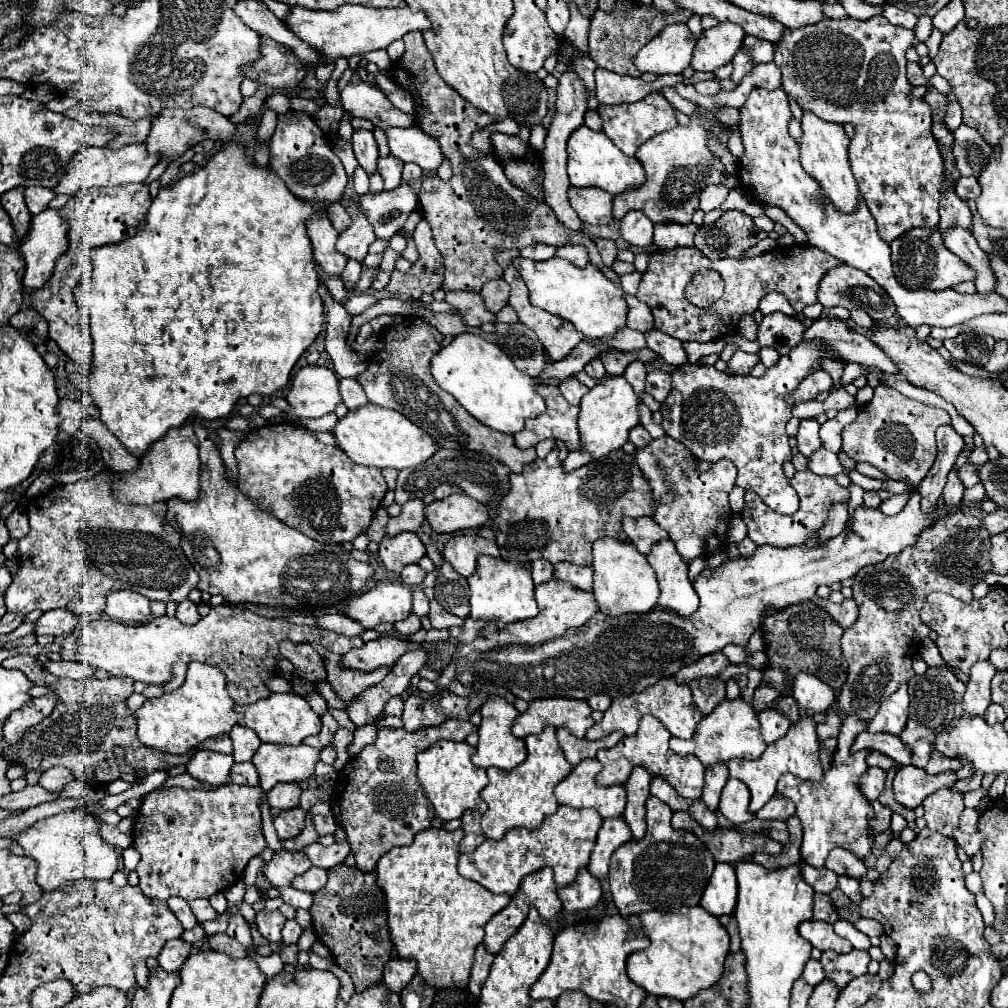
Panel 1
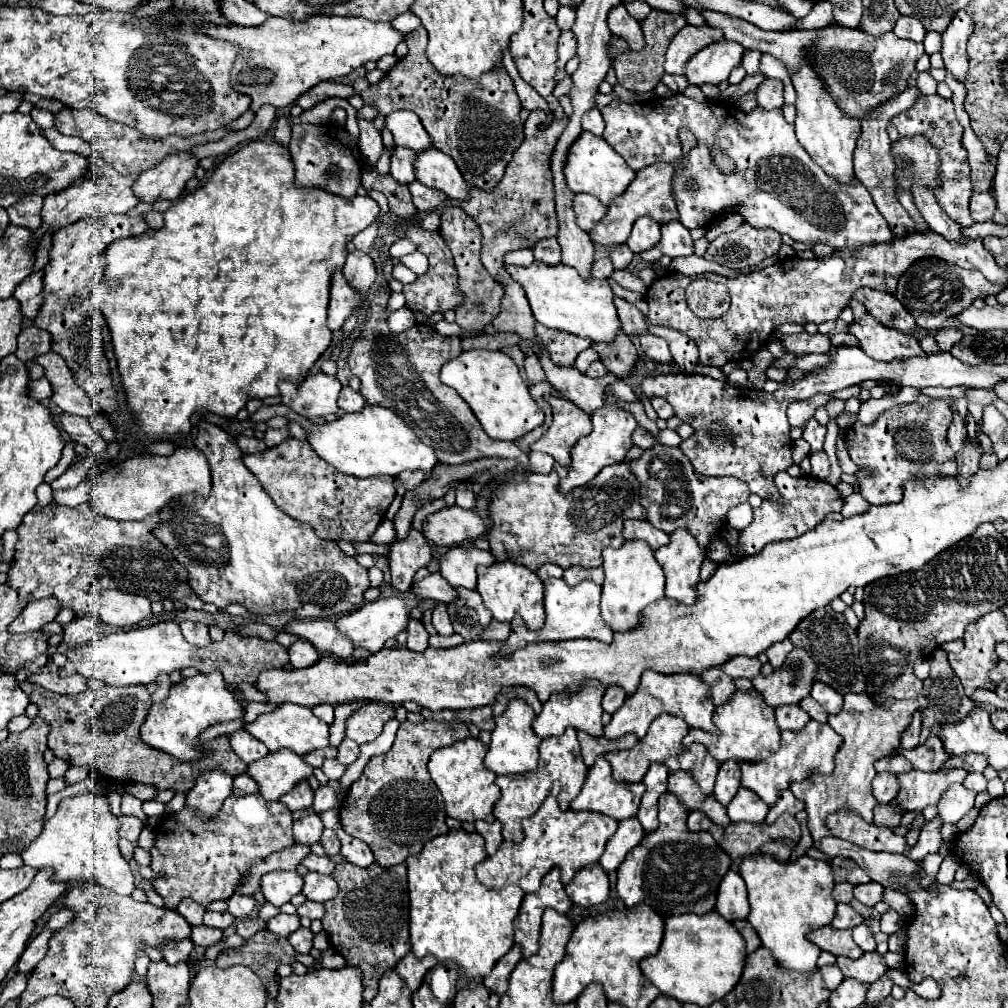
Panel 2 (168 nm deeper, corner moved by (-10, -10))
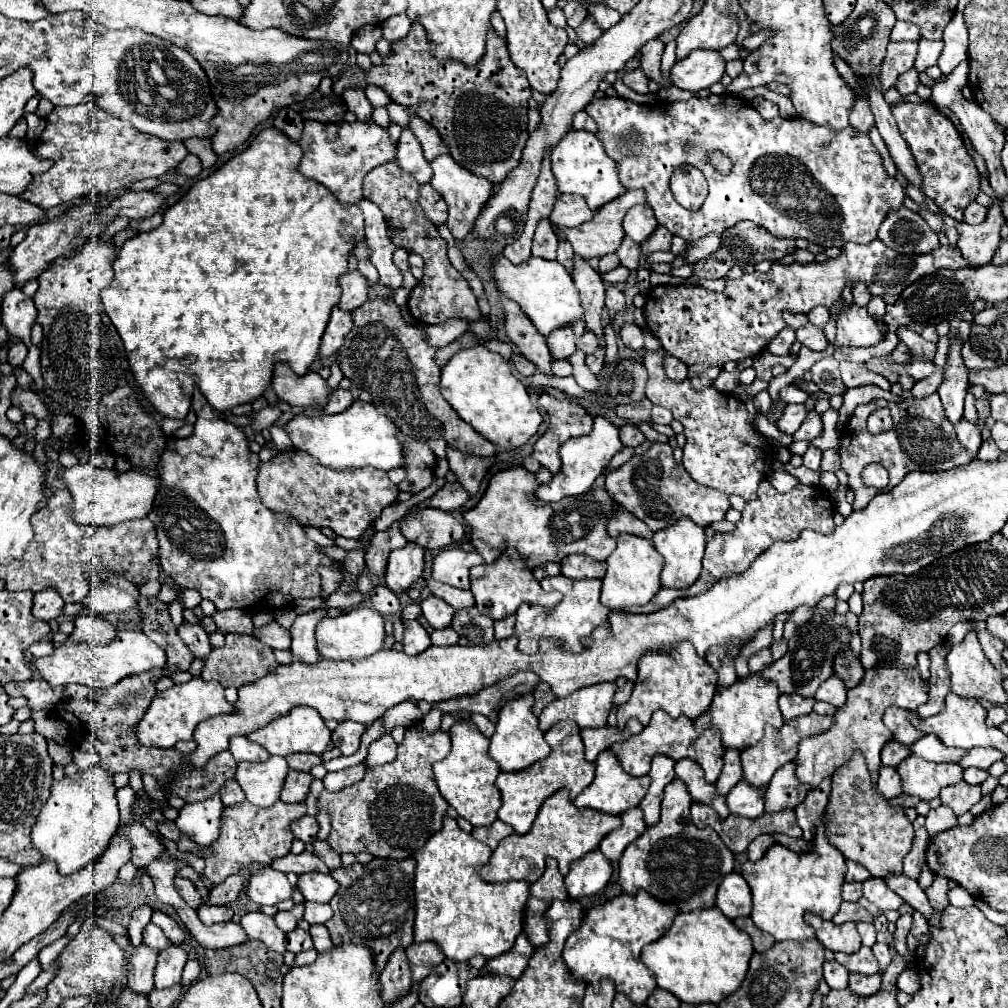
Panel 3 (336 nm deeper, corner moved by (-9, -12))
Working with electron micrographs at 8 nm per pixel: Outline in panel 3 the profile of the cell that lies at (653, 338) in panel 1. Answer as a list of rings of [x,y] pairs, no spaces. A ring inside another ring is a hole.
[[[625,323],[619,332],[623,343],[632,350],[642,350],[644,348],[644,334],[642,328],[635,324]]]

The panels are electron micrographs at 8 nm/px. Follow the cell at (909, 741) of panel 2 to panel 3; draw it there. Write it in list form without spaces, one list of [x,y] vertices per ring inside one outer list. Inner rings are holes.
[[[888,708],[886,714],[884,714],[884,724],[886,728],[892,732],[894,740],[898,740],[900,744],[904,746],[910,746],[912,742],[916,742],[918,738],[922,738],[924,734],[914,728],[908,720],[908,710],[902,710],[902,708]]]

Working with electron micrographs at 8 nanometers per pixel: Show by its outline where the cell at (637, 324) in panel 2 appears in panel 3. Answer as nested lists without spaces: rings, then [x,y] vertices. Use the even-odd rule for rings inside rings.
[[[614,286],[606,290],[606,308],[610,310],[610,314],[618,314],[618,312],[626,310],[624,294],[618,288],[614,288]]]

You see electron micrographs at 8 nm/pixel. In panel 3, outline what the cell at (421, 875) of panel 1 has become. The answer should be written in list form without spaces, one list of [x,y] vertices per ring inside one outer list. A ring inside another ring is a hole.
[[[446,816],[444,826],[422,850],[414,854],[416,876],[414,876],[414,896],[416,896],[416,922],[414,922],[414,942],[434,942],[442,948],[444,956],[450,960],[470,960],[474,956],[496,958],[510,952],[516,936],[522,932],[522,914],[528,898],[528,886],[524,880],[506,884],[484,882],[476,866],[486,864],[492,850],[460,830],[454,818]]]

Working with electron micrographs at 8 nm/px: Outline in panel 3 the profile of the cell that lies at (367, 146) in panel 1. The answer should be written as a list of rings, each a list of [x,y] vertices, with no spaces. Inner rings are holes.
[[[348,88],[348,90],[342,94],[342,98],[344,98],[346,108],[348,108],[350,112],[354,112],[360,122],[364,122],[364,124],[366,124],[366,122],[372,122],[372,106],[370,106],[368,98],[364,96],[364,90]]]

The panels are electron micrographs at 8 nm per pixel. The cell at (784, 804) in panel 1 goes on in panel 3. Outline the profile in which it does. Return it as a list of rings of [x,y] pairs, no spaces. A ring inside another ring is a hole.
[[[790,762],[790,766],[782,766],[782,770],[774,774],[766,788],[766,812],[774,814],[786,808],[796,808],[804,798],[806,790],[798,790],[798,786],[794,786],[794,762]]]

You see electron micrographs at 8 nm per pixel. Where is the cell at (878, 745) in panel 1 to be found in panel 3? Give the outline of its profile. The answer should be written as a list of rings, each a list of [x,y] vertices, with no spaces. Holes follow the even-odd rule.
[[[930,734],[930,736],[922,736],[918,742],[914,742],[910,746],[910,752],[922,760],[928,762],[958,762],[958,758],[962,754],[966,754],[966,750],[954,750],[948,748],[946,744],[942,744],[942,740],[938,740],[938,736]]]

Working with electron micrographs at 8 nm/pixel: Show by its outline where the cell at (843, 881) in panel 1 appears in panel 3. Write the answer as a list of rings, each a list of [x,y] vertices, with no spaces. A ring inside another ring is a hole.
[[[868,878],[864,884],[862,884],[862,890],[864,890],[864,898],[872,904],[876,904],[882,912],[884,910],[898,910],[902,906],[902,898],[892,892],[886,882],[882,878]]]

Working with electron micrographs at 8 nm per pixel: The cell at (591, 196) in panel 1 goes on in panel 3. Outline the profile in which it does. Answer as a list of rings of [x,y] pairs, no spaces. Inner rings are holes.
[[[562,194],[554,204],[550,220],[562,228],[574,228],[574,226],[588,222],[592,216],[594,216],[594,212],[588,208],[588,204],[584,202],[582,196]]]

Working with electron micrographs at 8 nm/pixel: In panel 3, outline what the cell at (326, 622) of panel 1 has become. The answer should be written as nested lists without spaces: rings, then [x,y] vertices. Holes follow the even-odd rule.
[[[270,622],[264,628],[256,628],[254,636],[258,636],[260,642],[266,642],[266,646],[276,648],[276,650],[288,650],[290,642],[292,642],[292,634],[290,630],[282,628],[278,622]]]

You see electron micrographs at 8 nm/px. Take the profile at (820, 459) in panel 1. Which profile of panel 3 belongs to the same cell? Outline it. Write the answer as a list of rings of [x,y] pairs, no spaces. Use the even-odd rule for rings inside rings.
[[[810,446],[810,448],[808,448],[808,452],[802,456],[802,460],[804,460],[804,466],[806,466],[806,468],[810,468],[810,470],[820,470],[822,450],[818,450],[818,448]]]

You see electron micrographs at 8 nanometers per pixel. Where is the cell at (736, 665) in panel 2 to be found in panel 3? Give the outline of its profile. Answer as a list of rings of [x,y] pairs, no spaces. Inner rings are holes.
[[[764,648],[762,652],[756,652],[754,656],[750,656],[748,660],[748,668],[750,672],[762,672],[766,666],[772,664],[772,654],[770,654],[770,648]]]

